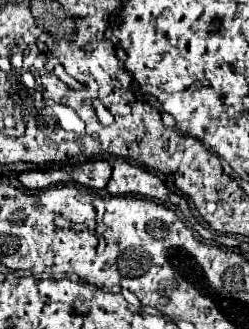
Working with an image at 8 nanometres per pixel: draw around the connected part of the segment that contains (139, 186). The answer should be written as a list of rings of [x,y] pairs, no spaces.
[[[121,158],[113,164],[113,174],[107,182],[107,192],[113,196],[141,194],[153,200],[165,200],[169,194],[167,186],[161,182],[159,176]]]

